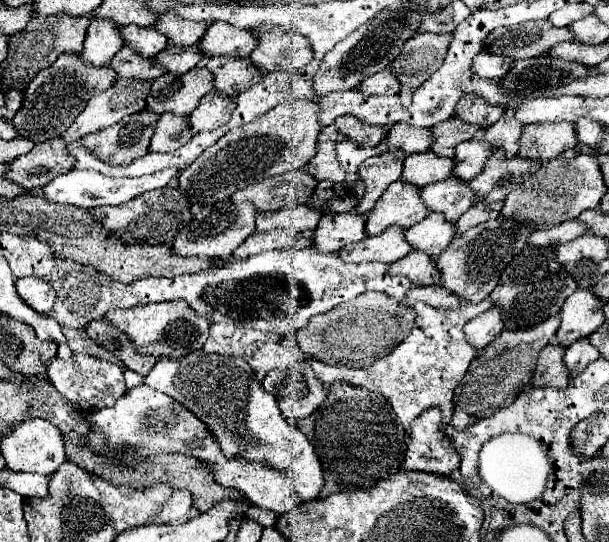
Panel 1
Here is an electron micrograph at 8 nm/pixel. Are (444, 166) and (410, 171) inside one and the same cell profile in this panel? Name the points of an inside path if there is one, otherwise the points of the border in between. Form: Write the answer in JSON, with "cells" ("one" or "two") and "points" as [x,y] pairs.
{"cells":"one","points":[[427,164]]}

